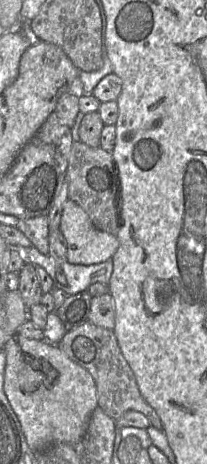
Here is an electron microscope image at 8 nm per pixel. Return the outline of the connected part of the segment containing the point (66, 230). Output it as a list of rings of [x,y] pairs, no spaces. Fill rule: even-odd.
[[[70,199],[63,204],[60,231],[66,241],[66,259],[70,264],[105,262],[119,246],[116,235],[96,229],[87,213]]]

